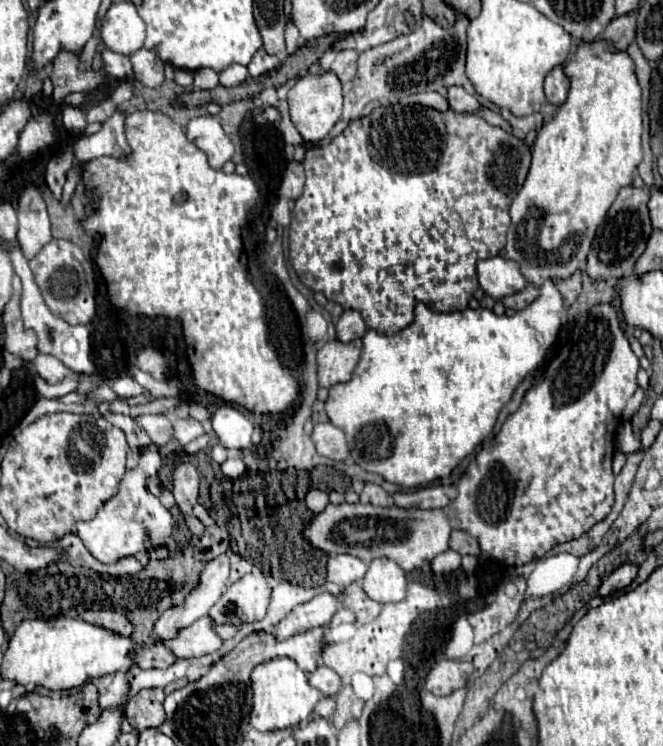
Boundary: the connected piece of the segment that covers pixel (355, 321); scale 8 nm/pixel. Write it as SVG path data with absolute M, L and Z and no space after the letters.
M346 310L336 324L336 334L340 342L352 342L354 338L362 338L364 332L366 332L366 322L354 310Z

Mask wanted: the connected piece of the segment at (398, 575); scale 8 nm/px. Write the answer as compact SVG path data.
M378 558L368 566L362 584L364 592L382 604L402 602L408 590L408 574L390 558Z

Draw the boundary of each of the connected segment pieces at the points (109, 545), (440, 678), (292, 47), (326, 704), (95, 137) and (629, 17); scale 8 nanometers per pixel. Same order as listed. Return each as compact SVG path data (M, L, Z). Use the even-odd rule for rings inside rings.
M146 452L134 470L126 470L118 494L110 498L92 520L76 524L76 534L82 538L90 554L94 554L94 558L98 558L100 562L112 564L120 558L136 556L142 550L154 550L158 546L172 544L172 532L176 528L176 522L170 510L162 506L162 502L146 488L148 476L156 472L156 466L154 470L148 470L148 462L152 456L158 456L158 452Z
M440 660L434 670L426 676L426 690L434 696L450 696L452 692L466 686L472 674L472 664L462 660Z
M288 22L286 26L286 50L288 54L294 54L298 50L298 30L292 22Z
M322 698L322 700L316 704L314 714L320 716L320 718L330 718L330 716L334 714L334 708L336 708L334 698Z
M116 108L114 114L102 124L102 130L92 134L92 142L78 142L78 162L90 162L98 156L124 158L130 154L128 142L124 138L126 114Z
M626 14L626 16L614 18L596 40L606 40L618 52L624 52L628 44L634 40L634 30L636 30L636 14Z

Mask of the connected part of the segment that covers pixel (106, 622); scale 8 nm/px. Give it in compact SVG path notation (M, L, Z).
M86 610L82 614L82 618L90 624L96 626L104 626L116 634L124 634L130 636L134 632L134 624L130 622L130 618L126 618L126 614L114 612L114 610Z

